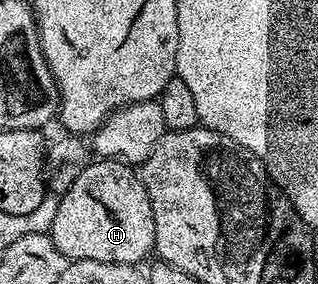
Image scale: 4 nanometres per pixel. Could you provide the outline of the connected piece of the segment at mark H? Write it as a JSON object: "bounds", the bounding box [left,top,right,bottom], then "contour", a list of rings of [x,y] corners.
{"bounds":[48,159,154,264],"contour":[[[116,159],[90,162],[84,173],[76,177],[76,185],[61,192],[56,221],[52,221],[48,234],[64,257],[141,264],[141,259],[154,251],[152,205],[141,174]]]}

